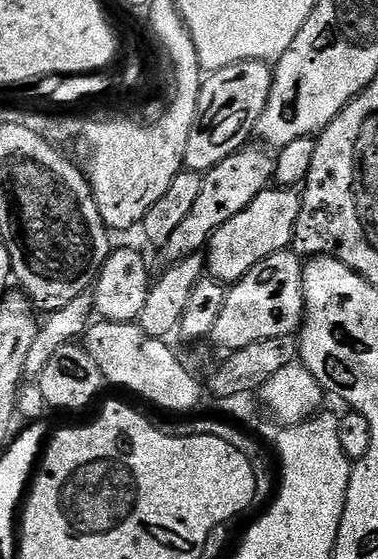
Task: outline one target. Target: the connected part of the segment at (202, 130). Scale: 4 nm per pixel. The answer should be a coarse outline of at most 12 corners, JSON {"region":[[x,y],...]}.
{"region":[[267,62],[201,83],[185,166],[213,170],[254,137],[273,88]]}

